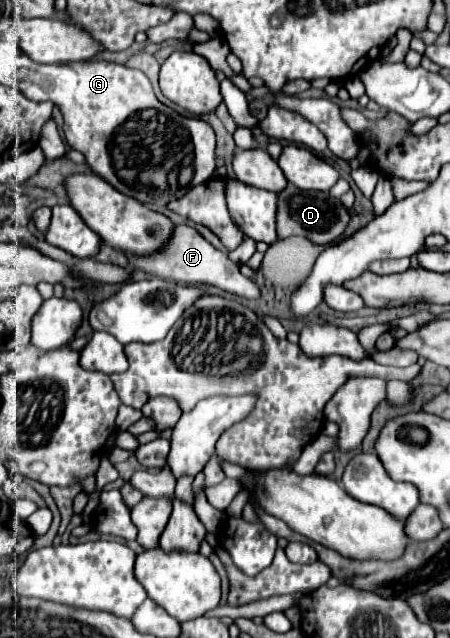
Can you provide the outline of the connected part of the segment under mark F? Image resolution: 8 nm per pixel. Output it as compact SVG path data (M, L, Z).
M185 224L175 226L169 242L163 244L155 254L131 256L129 262L135 268L149 272L153 276L159 276L159 278L169 278L169 280L175 280L181 284L209 284L209 286L217 286L225 292L239 294L243 298L259 298L259 288L255 286L255 282L251 278L241 276L239 266L235 262L231 262L225 252L213 248L195 228L185 226Z

